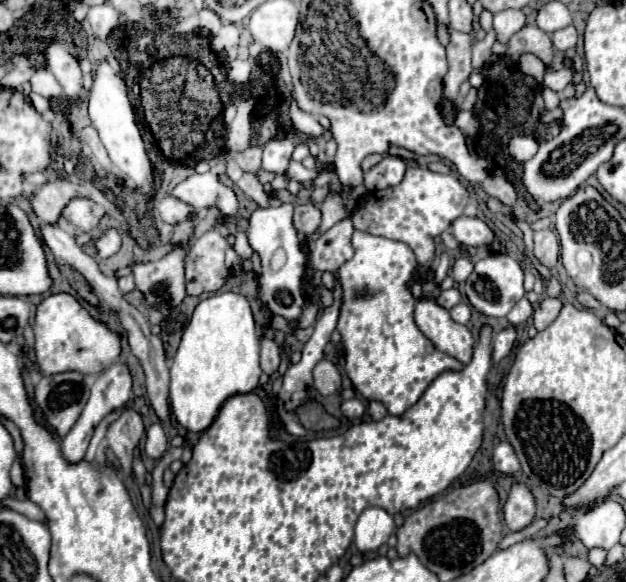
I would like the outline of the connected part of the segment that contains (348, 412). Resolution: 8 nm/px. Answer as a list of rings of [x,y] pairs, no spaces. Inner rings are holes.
[[[348,399],[348,401],[344,401],[340,409],[342,409],[344,417],[348,417],[348,419],[360,419],[362,413],[364,413],[364,405],[362,405],[358,399]]]

